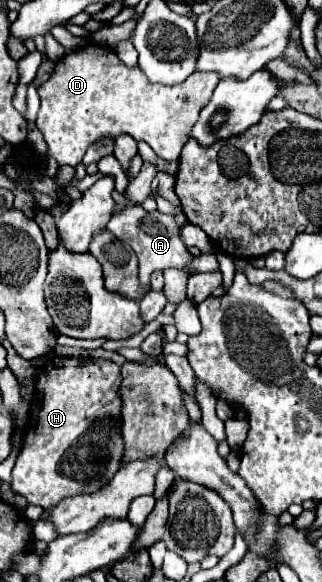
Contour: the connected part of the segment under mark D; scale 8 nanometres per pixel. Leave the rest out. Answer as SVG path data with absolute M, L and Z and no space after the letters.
M85 45L75 51L69 51L61 61L57 61L51 77L39 85L41 109L37 117L37 129L43 133L47 143L47 157L55 159L59 165L79 165L87 147L101 137L117 139L121 133L131 135L135 141L145 141L161 159L179 161L181 149L185 147L185 135L189 135L189 127L197 121L201 107L213 95L213 87L217 87L219 79L213 73L195 71L181 85L167 87L159 83L151 83L145 79L145 73L139 67L127 67L113 49L101 45Z

